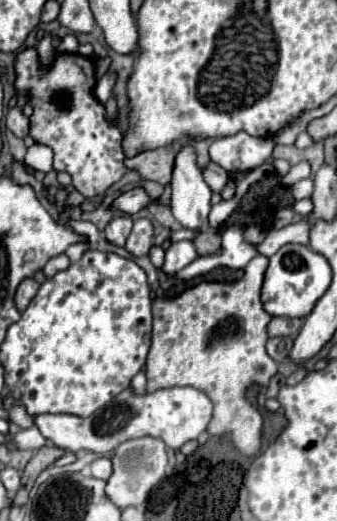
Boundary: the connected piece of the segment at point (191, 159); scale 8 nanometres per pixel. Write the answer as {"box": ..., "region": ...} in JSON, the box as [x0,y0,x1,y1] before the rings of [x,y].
{"box":[171,144,211,228],"region":[[[191,144],[181,146],[181,150],[175,154],[171,186],[173,216],[185,228],[201,228],[207,224],[207,214],[211,210],[211,190],[203,180],[203,172],[197,166],[197,152]]]}

